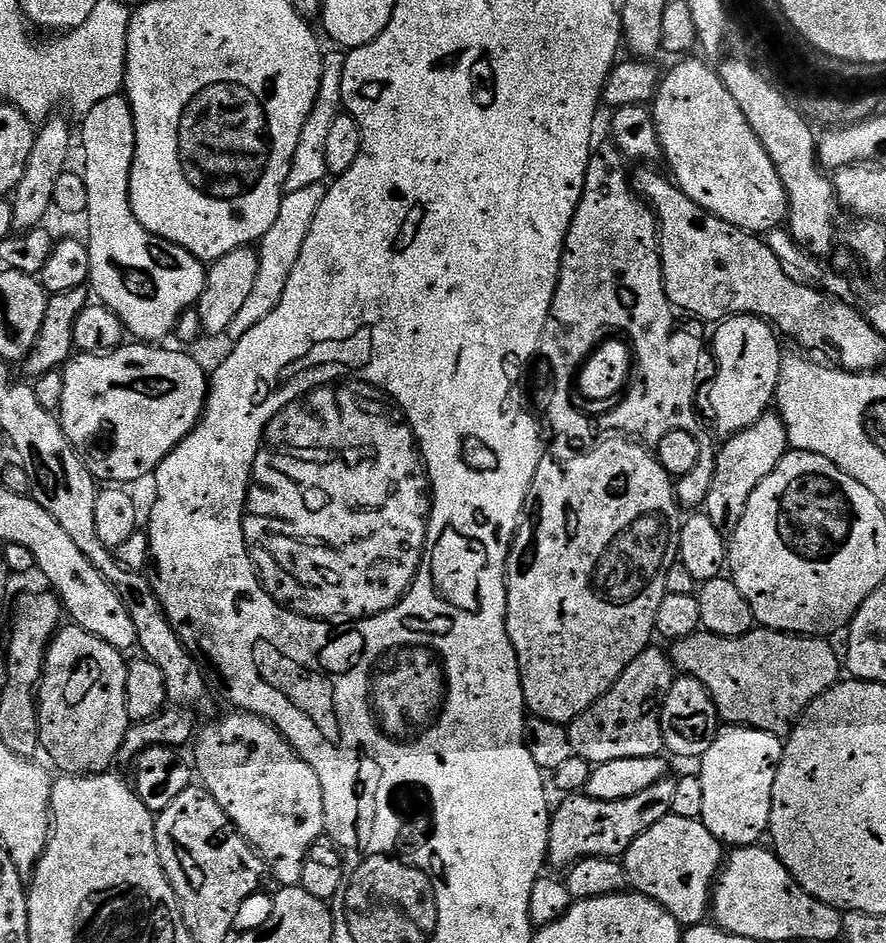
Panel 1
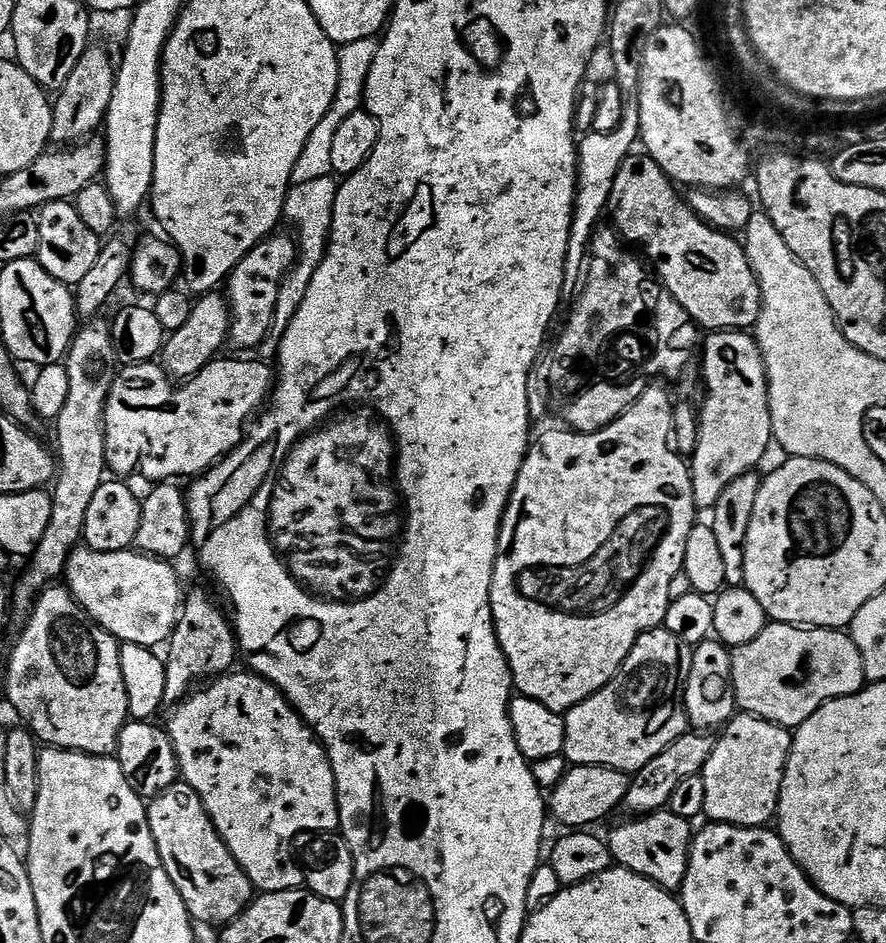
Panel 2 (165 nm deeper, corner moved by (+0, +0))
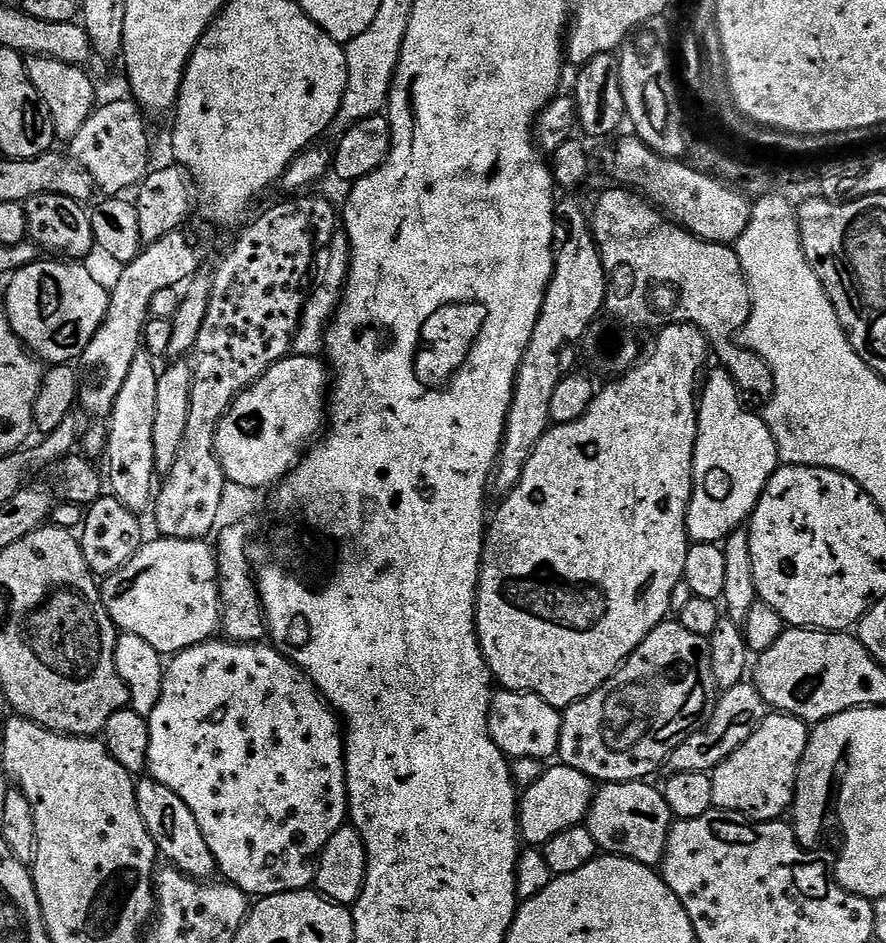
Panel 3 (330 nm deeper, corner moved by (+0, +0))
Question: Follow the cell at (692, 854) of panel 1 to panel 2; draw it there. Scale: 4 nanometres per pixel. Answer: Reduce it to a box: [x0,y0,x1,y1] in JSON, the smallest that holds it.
[606,810,694,890]

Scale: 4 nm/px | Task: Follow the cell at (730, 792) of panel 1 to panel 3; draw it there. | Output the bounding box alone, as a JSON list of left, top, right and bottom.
[712,711,809,822]

